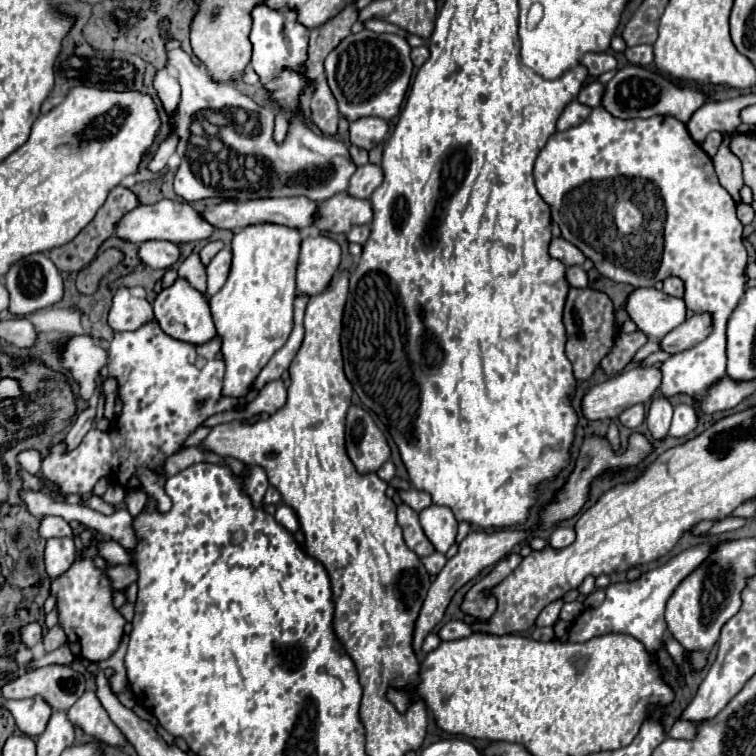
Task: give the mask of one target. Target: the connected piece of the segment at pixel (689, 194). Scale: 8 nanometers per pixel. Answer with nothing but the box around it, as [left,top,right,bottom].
[534,106,746,400]

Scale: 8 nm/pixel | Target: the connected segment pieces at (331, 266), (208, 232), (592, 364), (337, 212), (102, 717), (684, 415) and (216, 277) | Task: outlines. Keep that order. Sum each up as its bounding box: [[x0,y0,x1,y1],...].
[[296,236,340,296],[116,200,216,242],[564,288,618,380],[314,194,372,232],[68,692,126,746],[670,404,698,438],[206,246,232,296]]

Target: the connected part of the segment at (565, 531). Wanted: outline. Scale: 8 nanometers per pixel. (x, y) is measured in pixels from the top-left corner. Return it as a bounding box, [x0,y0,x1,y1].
[550,528,574,548]

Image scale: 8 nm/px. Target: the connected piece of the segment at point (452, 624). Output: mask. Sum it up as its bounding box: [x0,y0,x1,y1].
[438,620,472,640]

